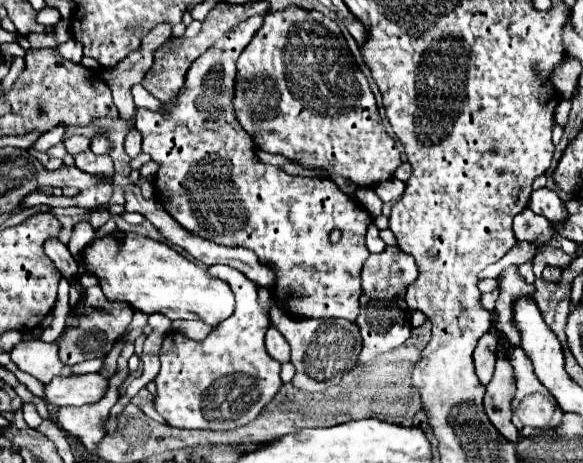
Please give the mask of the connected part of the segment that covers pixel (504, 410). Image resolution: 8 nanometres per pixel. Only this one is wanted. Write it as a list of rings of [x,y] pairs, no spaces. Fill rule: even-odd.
[[[498,351],[496,355],[496,371],[492,381],[486,385],[484,395],[484,409],[490,419],[490,423],[498,429],[500,435],[504,435],[510,443],[516,443],[520,439],[518,429],[512,425],[512,399],[516,393],[514,383],[514,369],[510,365],[510,359],[506,351]]]

